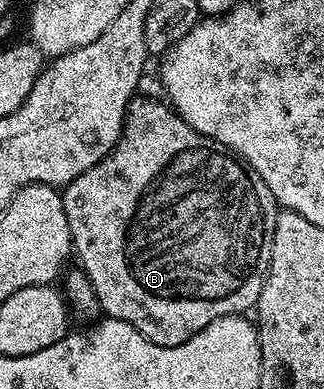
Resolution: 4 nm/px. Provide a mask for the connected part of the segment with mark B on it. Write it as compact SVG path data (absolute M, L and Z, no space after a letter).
M135 94L126 106L126 122L122 124L122 136L118 138L118 144L113 151L104 156L95 167L80 173L80 177L67 183L61 188L60 194L64 205L64 217L68 217L70 241L76 263L78 259L77 266L88 277L96 293L101 314L132 325L132 329L144 333L144 337L148 337L148 341L156 345L175 347L184 345L184 341L196 337L196 333L200 333L212 321L225 315L249 312L249 307L251 310L257 304L272 257L272 237L280 208L268 185L264 185L260 173L256 173L256 169L247 167L220 141L196 133L196 129L192 129L192 125L182 120L165 102L157 103L156 100L142 94Z

